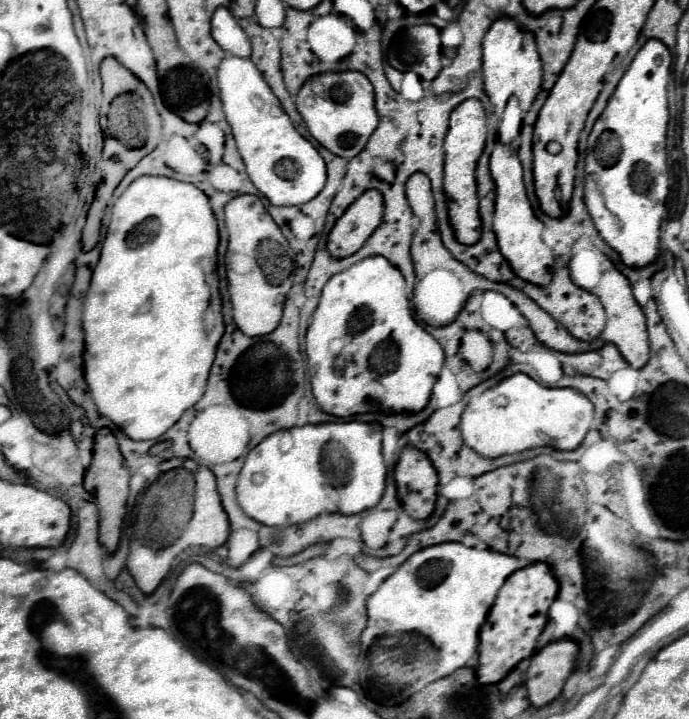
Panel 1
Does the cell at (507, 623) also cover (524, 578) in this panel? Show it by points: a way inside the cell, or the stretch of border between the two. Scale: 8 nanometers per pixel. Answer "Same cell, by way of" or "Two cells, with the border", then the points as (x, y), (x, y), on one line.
Same cell, by way of (510, 613)

